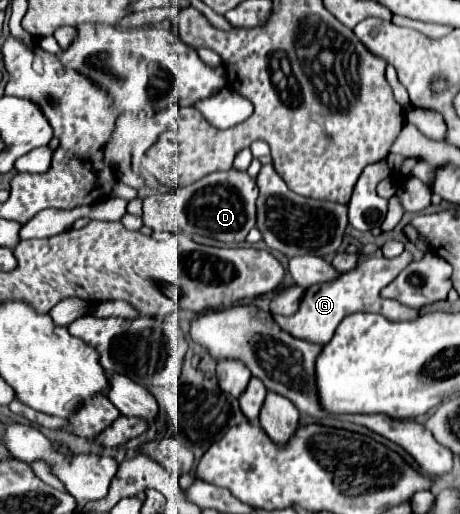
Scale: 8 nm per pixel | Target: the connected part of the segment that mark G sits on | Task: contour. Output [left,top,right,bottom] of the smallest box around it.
[274,251,418,343]

